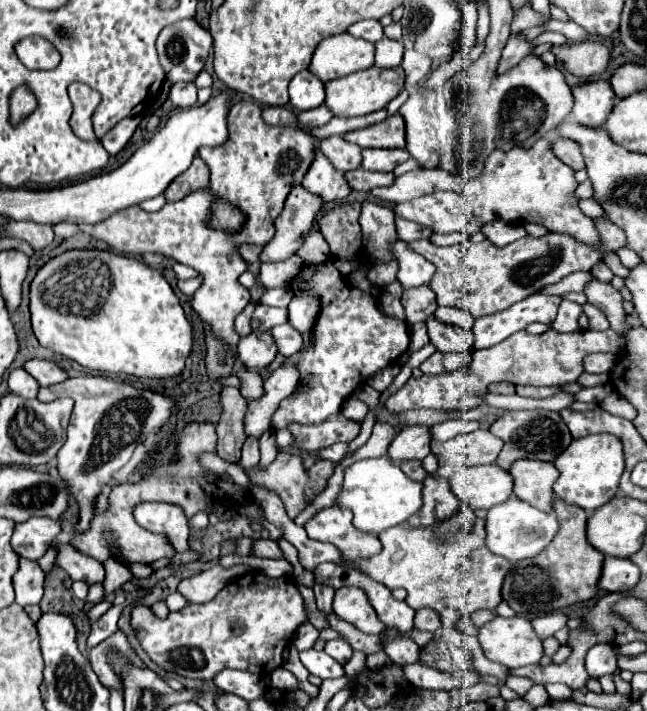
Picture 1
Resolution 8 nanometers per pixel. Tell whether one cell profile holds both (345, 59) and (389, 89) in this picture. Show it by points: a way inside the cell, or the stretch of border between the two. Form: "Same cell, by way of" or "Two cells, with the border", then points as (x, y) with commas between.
Two cells, with the border (325, 83), (335, 80), (335, 78), (343, 78), (354, 72), (367, 70), (375, 65)

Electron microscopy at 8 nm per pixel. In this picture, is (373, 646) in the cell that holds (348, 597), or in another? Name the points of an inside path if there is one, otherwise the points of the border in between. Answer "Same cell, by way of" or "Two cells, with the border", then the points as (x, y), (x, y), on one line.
Two cells, with the border (333, 613), (346, 622), (352, 623), (358, 630), (366, 634), (377, 634), (381, 637)

